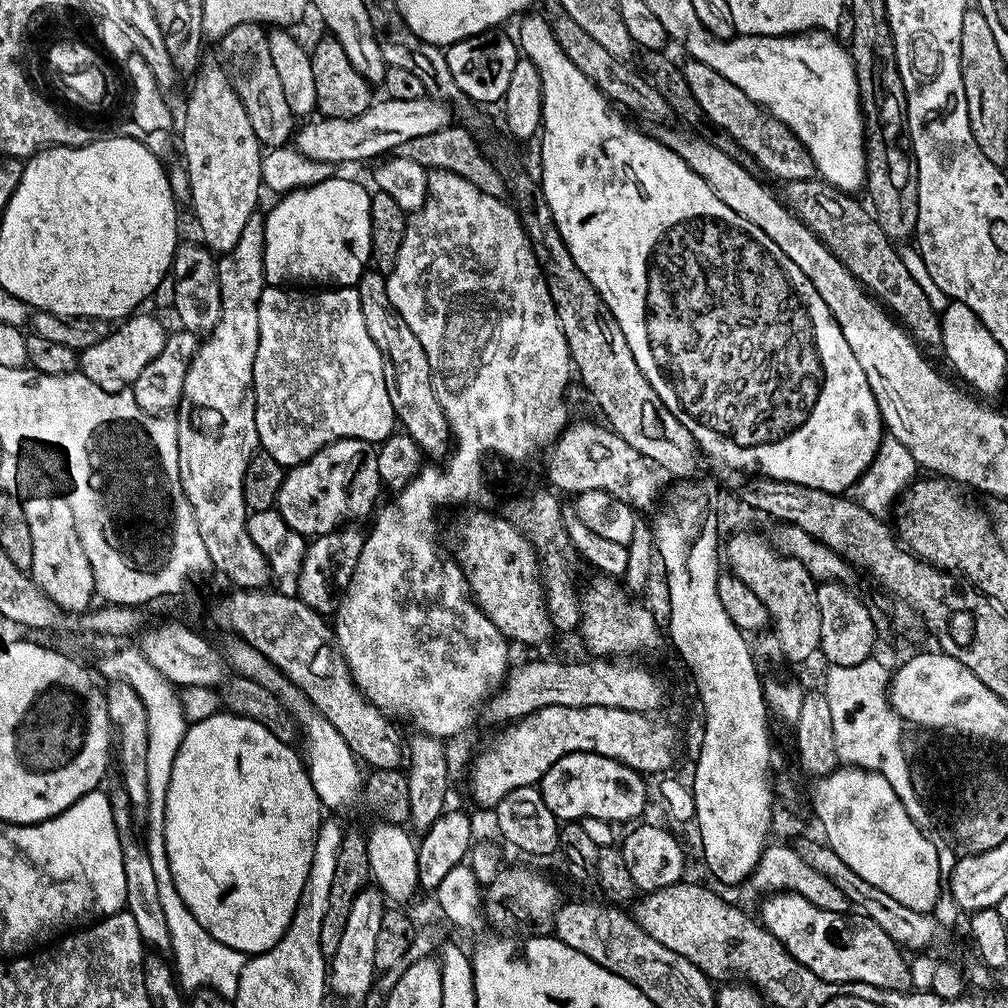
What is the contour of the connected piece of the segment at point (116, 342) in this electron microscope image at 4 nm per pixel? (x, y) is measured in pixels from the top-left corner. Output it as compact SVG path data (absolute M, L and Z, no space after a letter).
M133 314L119 321L109 331L108 336L102 338L102 342L95 346L86 346L86 350L79 353L78 370L83 376L90 378L94 386L102 386L102 390L107 392L131 389L138 374L142 374L142 370L146 370L146 365L154 362L162 346L166 346L170 335L169 329L164 329L163 322L155 320L152 316L140 315Z

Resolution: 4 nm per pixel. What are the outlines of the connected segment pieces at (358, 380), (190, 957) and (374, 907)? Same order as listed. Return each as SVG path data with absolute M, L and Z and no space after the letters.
M265 286L262 298L258 302L258 354L254 354L254 382L252 389L256 395L256 429L260 435L259 447L268 452L283 466L301 464L308 460L320 448L332 444L335 440L365 440L379 445L380 441L397 431L398 421L394 406L390 406L388 376L384 373L384 356L374 346L370 330L366 330L366 321L362 319L362 302L359 287L329 287L327 290L296 290L291 292L288 286Z
M139 647L124 648L104 660L103 671L112 675L116 682L128 683L142 698L148 708L148 725L150 726L150 743L146 758L146 790L148 791L148 837L143 837L142 843L148 849L148 857L154 866L154 874L158 881L158 894L162 898L162 906L166 913L166 926L170 926L171 959L174 961L174 972L178 977L181 989L195 990L198 988L213 988L218 994L232 998L238 990L238 978L244 969L245 953L234 950L230 946L222 946L190 914L186 902L178 894L174 886L174 878L170 874L170 866L166 858L166 790L170 782L170 770L174 770L174 758L178 754L178 746L182 746L182 738L188 730L189 717L184 717L184 708L180 705L181 693L171 681L167 680L151 662L149 662Z
M366 886L354 898L354 906L350 908L350 918L346 918L346 930L342 930L342 938L338 942L338 950L330 957L330 988L344 1000L362 1002L376 978L378 969L374 966L374 938L378 938L378 926L382 924L382 914L386 907L386 897L379 888Z

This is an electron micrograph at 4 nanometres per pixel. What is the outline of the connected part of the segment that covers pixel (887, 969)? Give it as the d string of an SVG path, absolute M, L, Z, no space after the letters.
M777 892L769 895L765 900L768 901L765 902L764 909L758 913L760 923L770 930L770 934L774 934L774 938L778 938L778 942L782 942L782 946L786 946L788 953L799 964L806 966L806 970L818 974L818 978L835 984L859 982L875 988L893 990L904 990L909 987L908 964L904 961L905 953L891 940L890 935L868 916L831 912L814 906L814 902L802 898L796 892Z

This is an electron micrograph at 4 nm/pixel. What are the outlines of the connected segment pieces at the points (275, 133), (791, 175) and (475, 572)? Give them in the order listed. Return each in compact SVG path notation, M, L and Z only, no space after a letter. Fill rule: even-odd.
M256 22L239 24L222 37L218 47L224 51L223 63L226 65L227 74L238 98L242 98L242 106L246 106L246 114L250 114L250 126L254 126L254 134L261 145L268 150L285 147L297 131L298 120L286 103L282 81L270 59L268 32Z
M691 58L685 61L682 64L684 77L686 82L690 82L690 90L693 91L694 98L698 98L698 106L702 106L709 125L730 134L730 138L734 138L734 142L738 142L738 146L742 146L742 150L754 158L760 172L769 172L770 175L777 176L780 182L811 180L817 175L814 158L810 158L799 138L781 120L746 98L746 94L742 94L734 82L722 78L718 70L710 70L710 66Z
M472 512L460 524L456 532L455 559L464 570L472 599L498 626L501 634L509 641L520 644L544 644L548 635L553 635L552 619L548 616L548 603L544 600L544 577L540 567L540 558L536 547L530 543L523 532L520 532L503 515L491 516L488 512Z

